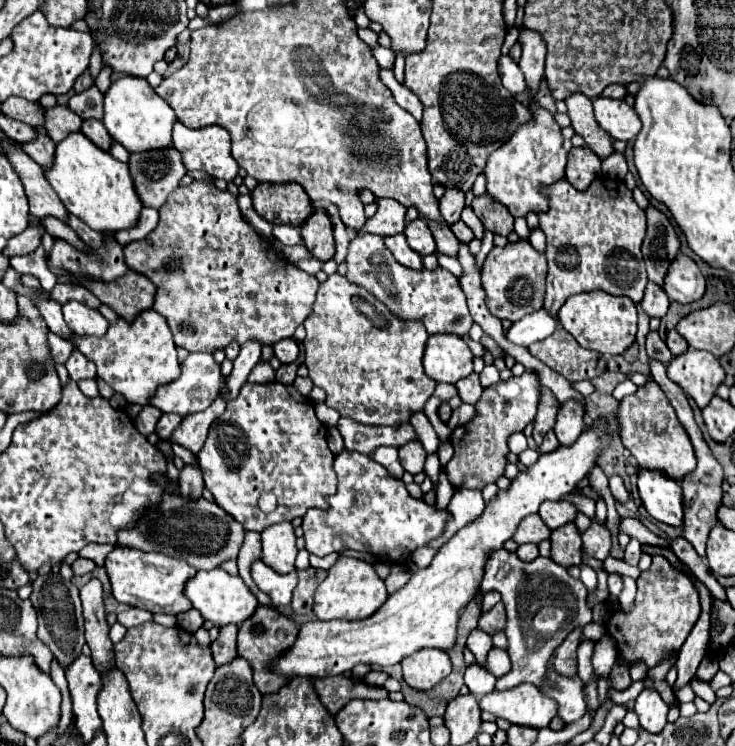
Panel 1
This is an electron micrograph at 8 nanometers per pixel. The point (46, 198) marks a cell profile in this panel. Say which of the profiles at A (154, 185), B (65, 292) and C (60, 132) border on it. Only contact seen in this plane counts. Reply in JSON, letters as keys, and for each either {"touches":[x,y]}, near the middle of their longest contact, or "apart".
{"A":"apart","B":"apart","C":"apart"}

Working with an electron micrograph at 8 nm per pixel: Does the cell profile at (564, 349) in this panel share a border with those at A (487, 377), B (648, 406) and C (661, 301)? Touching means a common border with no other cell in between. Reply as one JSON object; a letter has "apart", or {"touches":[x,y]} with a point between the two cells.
{"A":"apart","B":"apart","C":"apart"}

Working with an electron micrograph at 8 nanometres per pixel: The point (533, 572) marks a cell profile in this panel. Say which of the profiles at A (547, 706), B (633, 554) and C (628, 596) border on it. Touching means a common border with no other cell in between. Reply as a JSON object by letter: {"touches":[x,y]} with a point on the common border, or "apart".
{"A":{"touches":[518,685]},"B":"apart","C":"apart"}

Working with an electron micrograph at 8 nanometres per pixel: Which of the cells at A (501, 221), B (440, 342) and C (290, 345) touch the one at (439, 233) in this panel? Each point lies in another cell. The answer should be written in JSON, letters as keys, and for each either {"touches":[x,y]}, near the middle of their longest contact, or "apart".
{"A":"apart","B":"apart","C":"apart"}

